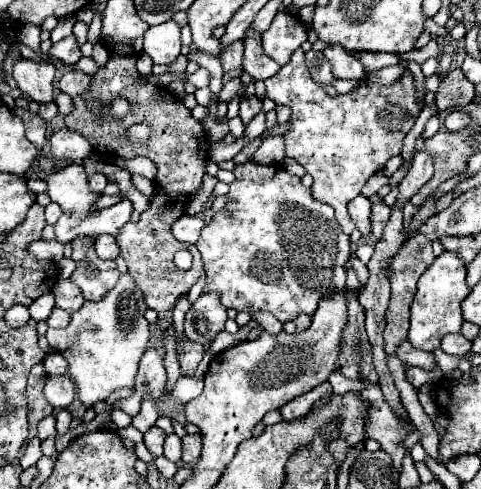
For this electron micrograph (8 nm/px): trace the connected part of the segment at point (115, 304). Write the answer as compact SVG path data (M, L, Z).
M126 271L102 301L84 301L84 305L72 313L68 327L46 331L50 347L68 361L68 375L72 377L78 399L86 409L96 401L106 401L116 389L134 387L138 363L150 337L148 321L144 319L146 309L148 305L140 287Z

